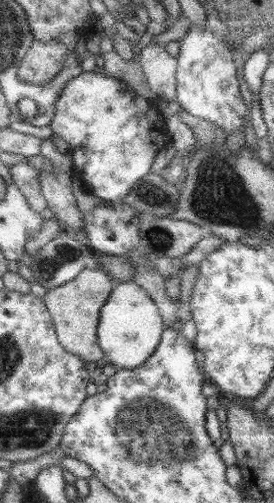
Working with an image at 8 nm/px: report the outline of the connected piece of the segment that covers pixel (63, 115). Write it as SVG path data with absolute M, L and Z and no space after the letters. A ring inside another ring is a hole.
M85 72L66 86L57 103L57 114L51 124L54 133L73 149L78 175L95 196L110 202L124 201L134 186L152 172L156 158L168 145L173 145L167 118L161 113L157 102L146 100L128 82L115 75Z

